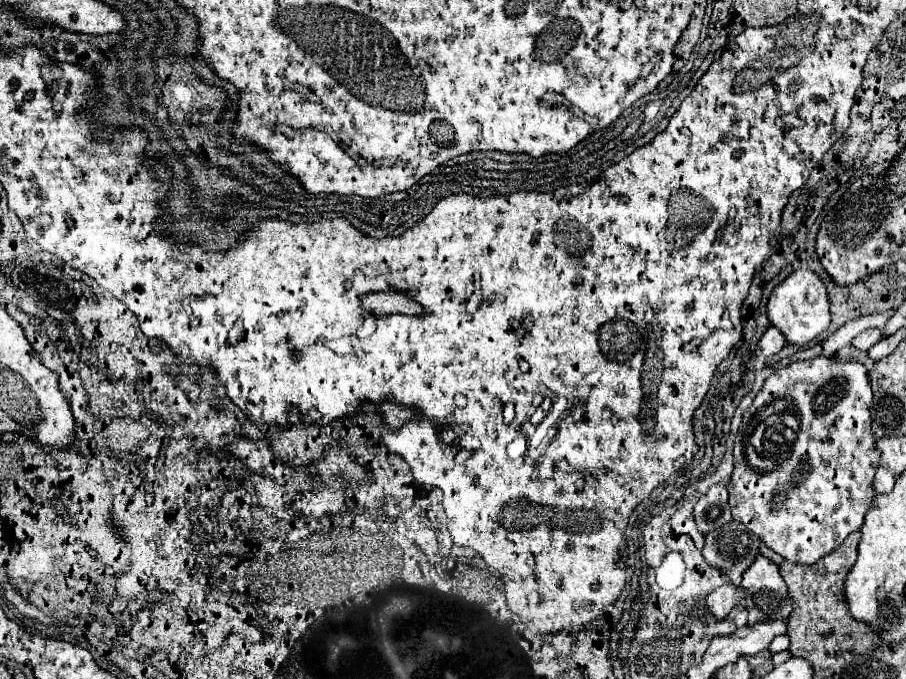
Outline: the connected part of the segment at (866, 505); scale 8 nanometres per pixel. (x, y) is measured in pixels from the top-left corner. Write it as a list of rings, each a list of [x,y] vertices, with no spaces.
[[[814,357],[770,375],[744,413],[736,435],[734,473],[726,485],[732,517],[756,533],[774,553],[804,565],[832,553],[852,531],[860,531],[868,509],[874,505],[872,481],[880,463],[870,421],[872,399],[868,371],[858,361]]]

